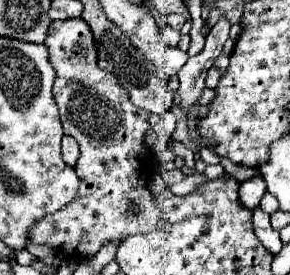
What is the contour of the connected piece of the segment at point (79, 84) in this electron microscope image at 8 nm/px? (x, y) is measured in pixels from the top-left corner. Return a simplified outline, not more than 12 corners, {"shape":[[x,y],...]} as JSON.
{"shape":[[81,17],[45,45],[81,187],[31,229],[63,255],[161,221],[149,113],[99,69]]}

